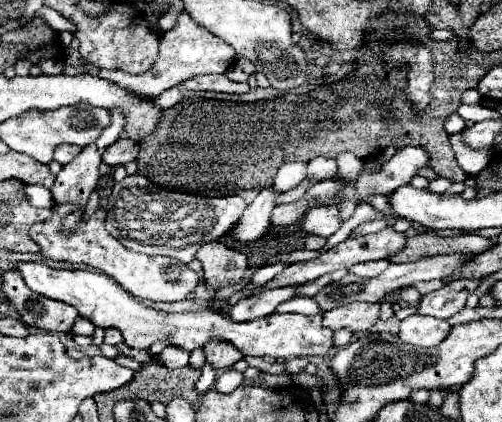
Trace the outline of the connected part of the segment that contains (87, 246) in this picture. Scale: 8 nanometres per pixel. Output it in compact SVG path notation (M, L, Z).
M53 206L53 216L45 222L39 222L31 228L31 238L41 246L43 256L53 260L67 260L71 264L87 264L95 270L111 276L117 284L121 284L129 294L151 300L151 302L177 302L185 300L187 294L191 294L199 284L199 274L189 270L185 264L171 260L167 256L147 256L127 250L117 238L113 238L105 230L105 210L97 210L87 222L81 222L75 232L63 234L61 232L61 220L67 212L71 212L71 206Z

